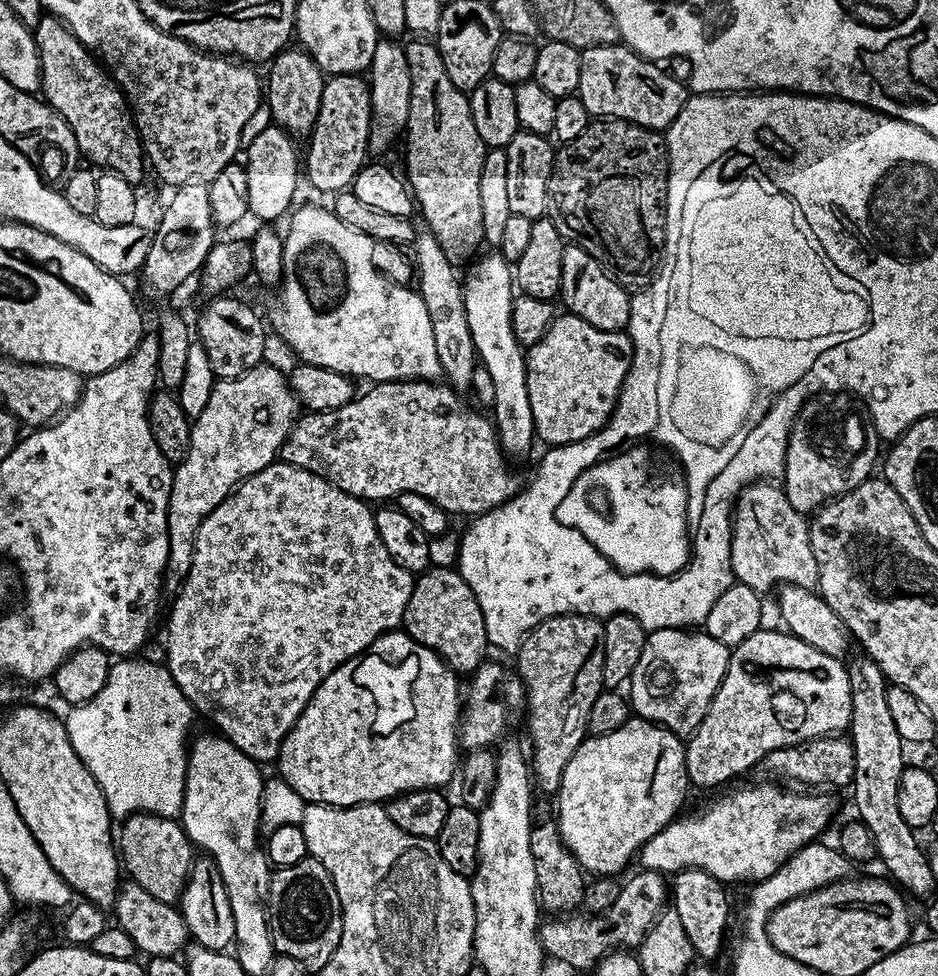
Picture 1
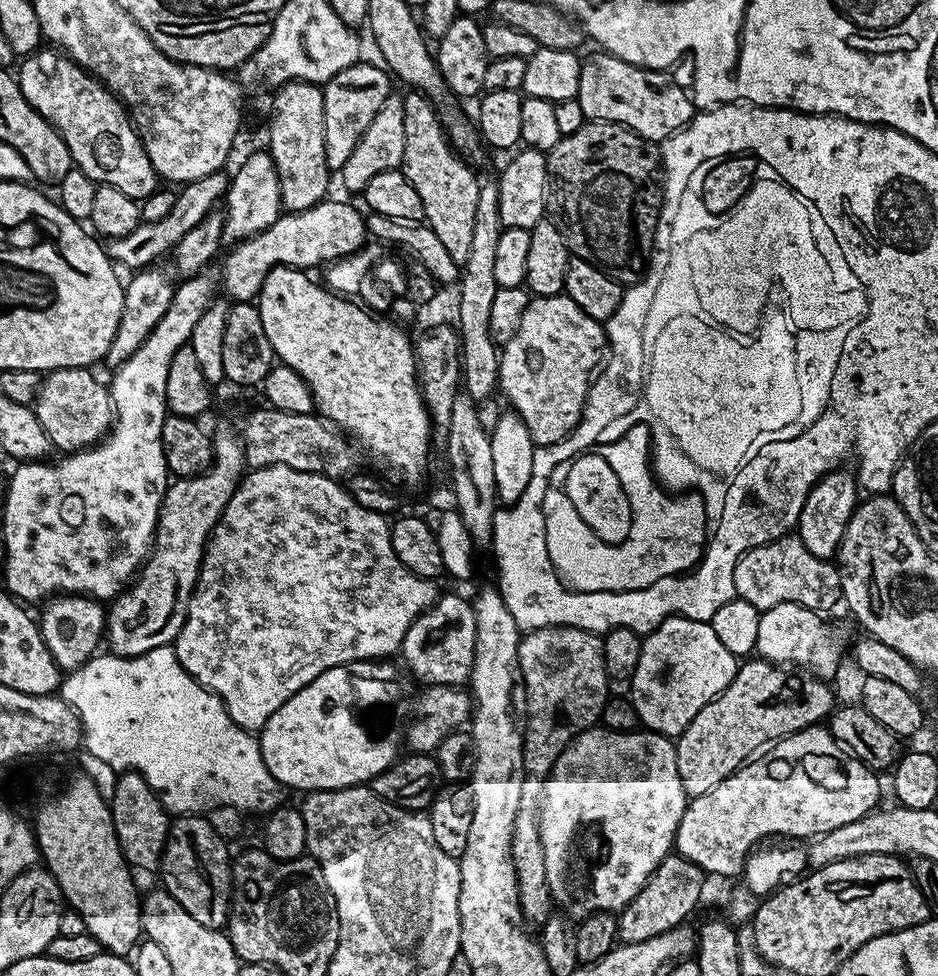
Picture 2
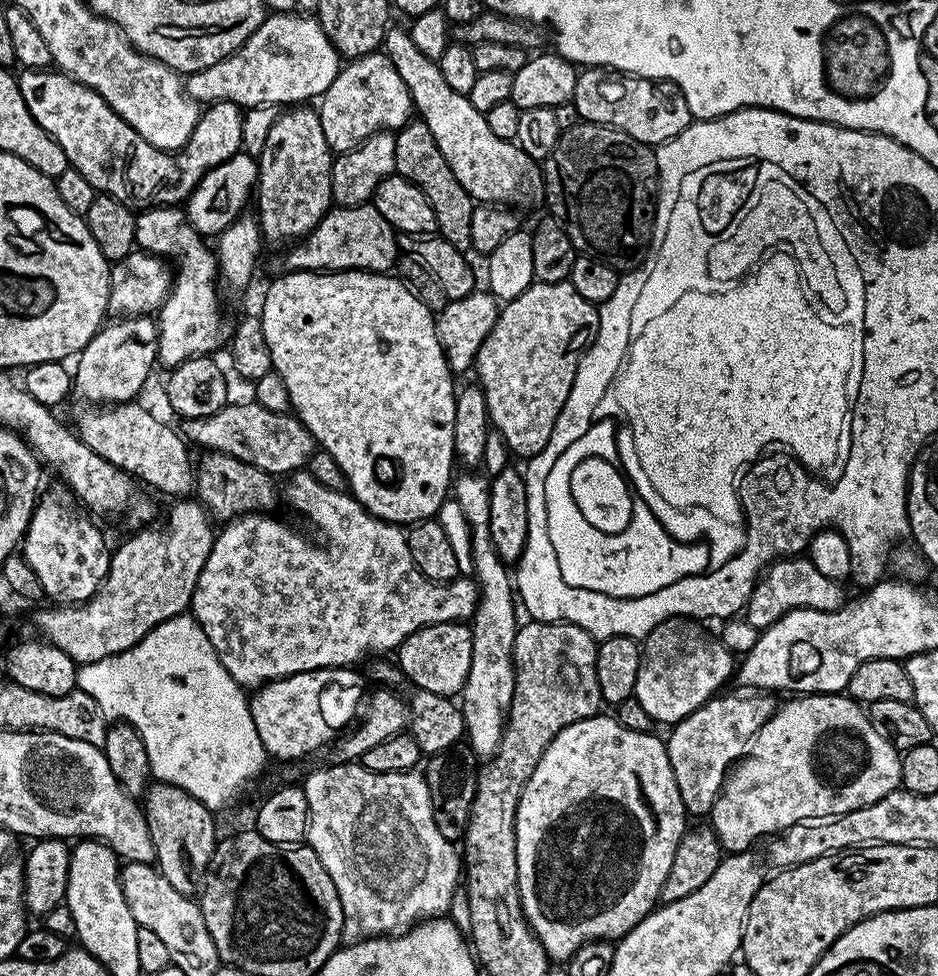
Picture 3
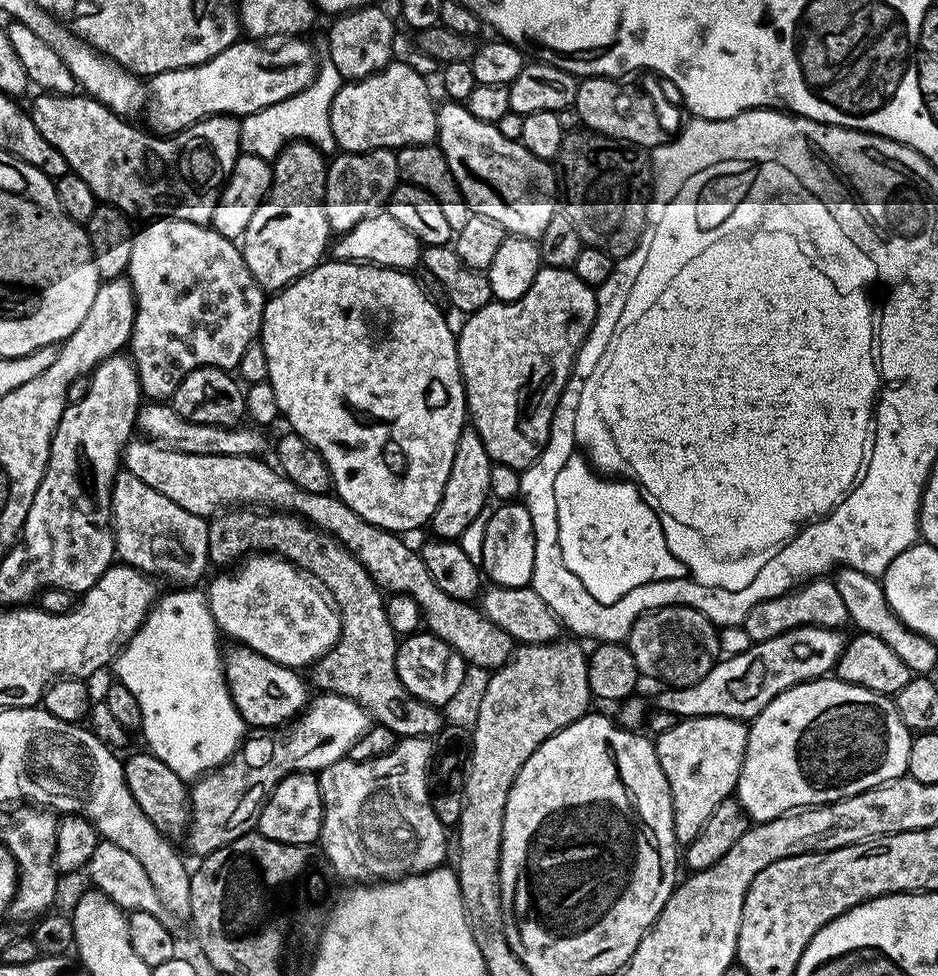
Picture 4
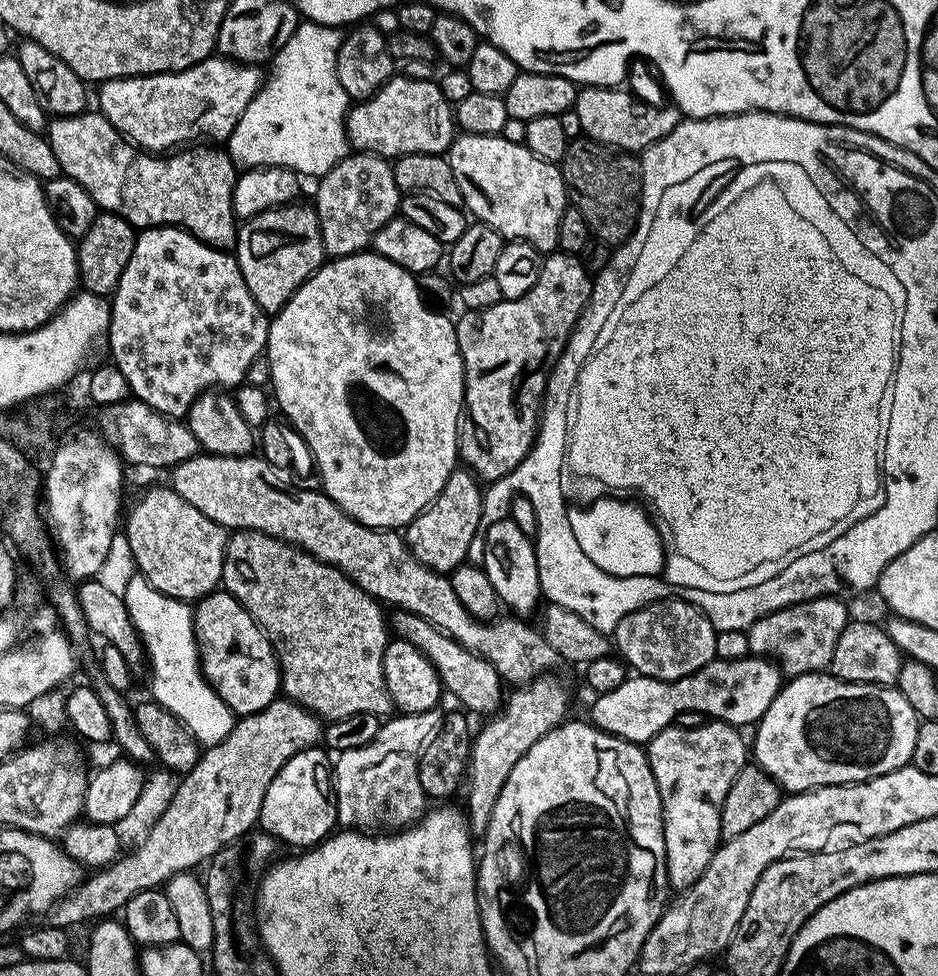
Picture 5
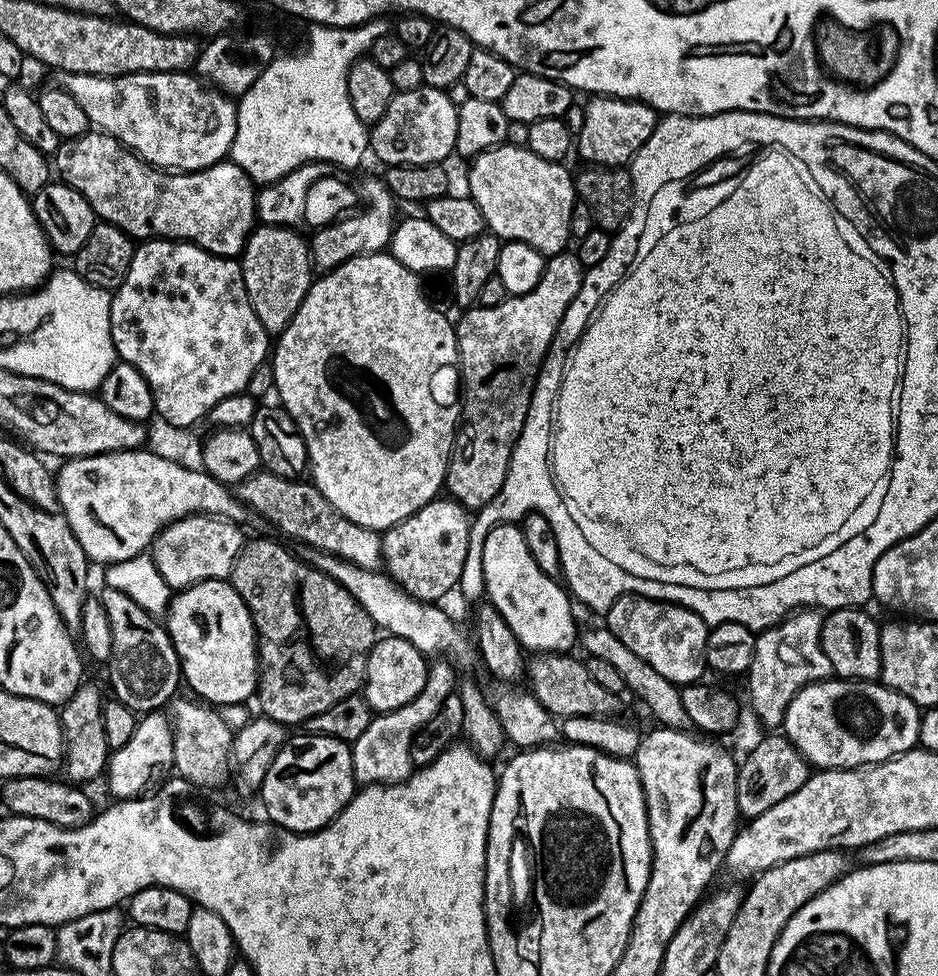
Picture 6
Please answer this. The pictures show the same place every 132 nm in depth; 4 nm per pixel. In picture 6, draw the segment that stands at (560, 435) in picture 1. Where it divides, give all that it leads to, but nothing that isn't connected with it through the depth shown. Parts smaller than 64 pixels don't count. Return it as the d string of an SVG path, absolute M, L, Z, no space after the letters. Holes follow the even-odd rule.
M562 251L556 256L547 257L544 273L542 274L542 278L538 278L538 286L534 286L534 290L530 290L521 296L509 296L508 299L503 300L498 306L490 306L489 308L473 306L461 315L464 317L462 317L460 321L458 319L455 321L456 349L460 352L459 366L462 377L462 416L464 421L459 425L456 438L452 442L452 456L448 459L448 469L444 475L444 488L446 489L447 495L451 497L451 499L459 502L462 507L469 510L485 508L502 490L502 482L506 482L506 474L510 466L512 451L518 442L518 438L522 434L522 426L528 417L530 402L532 401L532 392L536 388L536 379L540 377L540 367L544 365L544 359L548 356L554 334L558 330L558 326L562 322L562 318L566 314L570 302L574 302L574 298L582 286L585 271L582 262L576 257L575 251Z

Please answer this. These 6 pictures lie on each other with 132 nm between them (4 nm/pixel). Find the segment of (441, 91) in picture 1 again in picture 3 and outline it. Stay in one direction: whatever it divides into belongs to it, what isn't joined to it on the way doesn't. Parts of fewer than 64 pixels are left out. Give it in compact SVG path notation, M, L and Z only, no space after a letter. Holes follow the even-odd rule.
M413 118L403 124L395 133L394 162L396 163L395 175L406 178L430 198L430 206L434 206L434 218L438 218L436 227L438 235L450 246L459 252L467 253L472 246L470 238L470 214L474 207L472 195L454 178L454 170L450 170L450 162L438 150L438 142L434 142L434 134L430 134L430 126L419 118Z

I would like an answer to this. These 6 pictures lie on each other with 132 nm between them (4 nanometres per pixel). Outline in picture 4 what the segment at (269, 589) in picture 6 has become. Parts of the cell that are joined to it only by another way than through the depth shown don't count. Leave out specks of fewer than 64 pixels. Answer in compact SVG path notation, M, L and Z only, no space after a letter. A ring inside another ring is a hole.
M240 506L235 510L221 511L208 520L208 559L213 565L232 566L245 554L257 552L281 556L311 574L339 611L342 621L340 641L321 660L311 665L311 683L316 683L321 693L353 699L375 723L394 730L397 737L439 737L446 720L436 713L439 711L433 705L415 700L398 678L398 633L388 621L386 600L381 589L372 581L372 576L364 569L362 562L358 562L358 558L354 558L354 554L343 548L330 533L312 527L308 521L295 514Z

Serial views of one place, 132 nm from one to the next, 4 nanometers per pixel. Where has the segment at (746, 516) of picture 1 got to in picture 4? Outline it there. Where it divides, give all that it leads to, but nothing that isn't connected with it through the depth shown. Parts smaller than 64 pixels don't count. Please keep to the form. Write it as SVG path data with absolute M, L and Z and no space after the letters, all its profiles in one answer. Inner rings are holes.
M817 578L809 580L791 592L758 602L748 611L743 627L754 642L769 640L781 636L792 628L830 628L843 629L849 623L846 605L838 595L838 586L831 579Z

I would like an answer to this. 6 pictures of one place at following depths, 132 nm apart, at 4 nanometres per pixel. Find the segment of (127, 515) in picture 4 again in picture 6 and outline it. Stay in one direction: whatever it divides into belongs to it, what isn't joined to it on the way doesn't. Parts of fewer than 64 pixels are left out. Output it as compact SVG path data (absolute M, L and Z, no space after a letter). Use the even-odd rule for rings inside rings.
M183 516L156 533L150 545L150 555L158 566L158 574L166 578L173 590L188 588L203 580L228 580L234 562L246 543L246 536L240 532L243 532L241 525L233 520L223 520L221 516Z

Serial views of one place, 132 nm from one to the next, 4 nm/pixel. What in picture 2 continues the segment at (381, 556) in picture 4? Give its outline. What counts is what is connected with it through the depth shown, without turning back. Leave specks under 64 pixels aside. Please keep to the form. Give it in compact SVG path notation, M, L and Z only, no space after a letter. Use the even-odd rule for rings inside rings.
M55 368L41 379L40 389L36 391L34 411L42 430L50 438L53 449L64 454L81 451L108 435L114 413L112 411L112 398L107 387L104 388L92 377L93 369L87 368Z

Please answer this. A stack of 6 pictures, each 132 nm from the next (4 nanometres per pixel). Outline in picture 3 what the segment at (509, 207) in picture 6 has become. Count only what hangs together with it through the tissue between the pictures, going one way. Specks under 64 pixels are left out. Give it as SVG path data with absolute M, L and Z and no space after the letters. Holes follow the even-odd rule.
M389 27L382 51L394 62L398 74L402 74L402 82L406 82L406 90L410 90L415 115L430 126L430 134L434 134L434 142L438 142L438 150L442 150L446 162L450 162L454 178L462 182L473 201L511 206L516 210L536 208L539 204L541 207L545 203L541 165L531 160L515 142L497 138L490 131L487 115L474 110L467 95L450 88L442 78L439 63L426 58L426 54L414 46L414 38L410 38L407 30Z

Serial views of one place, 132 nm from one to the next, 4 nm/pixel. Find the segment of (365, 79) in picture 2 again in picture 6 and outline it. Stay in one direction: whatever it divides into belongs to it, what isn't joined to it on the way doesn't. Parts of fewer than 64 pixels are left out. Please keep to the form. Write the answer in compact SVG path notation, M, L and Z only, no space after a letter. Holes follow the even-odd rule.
M421 86L416 89L406 90L405 92L397 91L396 97L390 102L390 106L386 106L386 114L382 114L382 118L378 118L376 124L371 125L370 128L370 152L374 157L384 163L384 166L391 166L394 164L438 164L447 161L447 156L450 157L456 151L456 131L458 130L458 118L456 117L457 106L453 102L450 102L447 91L442 88L429 88L427 86Z

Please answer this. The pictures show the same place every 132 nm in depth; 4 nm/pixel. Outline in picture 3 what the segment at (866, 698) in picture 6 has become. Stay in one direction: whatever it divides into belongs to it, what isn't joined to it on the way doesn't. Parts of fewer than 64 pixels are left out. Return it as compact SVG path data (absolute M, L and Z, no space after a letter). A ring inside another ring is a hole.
M800 694L789 704L784 704L768 721L759 725L758 731L751 741L750 751L735 765L734 771L725 779L724 787L720 790L720 796L716 799L716 804L712 807L710 813L710 826L716 831L716 837L719 838L721 845L729 853L742 852L751 849L752 843L759 836L771 837L773 834L779 834L791 824L802 824L805 822L815 822L833 816L841 816L847 812L858 810L862 806L870 806L886 794L897 791L901 787L900 782L900 757L892 745L892 741L884 735L881 729L877 728L872 722L872 717L862 707L859 700L853 700L847 694Z

